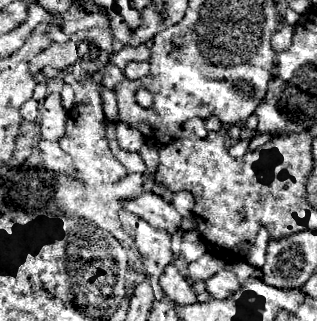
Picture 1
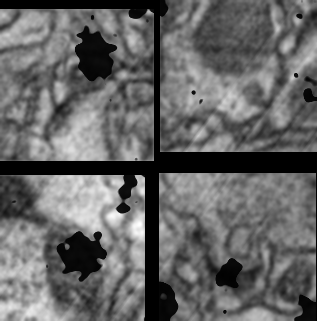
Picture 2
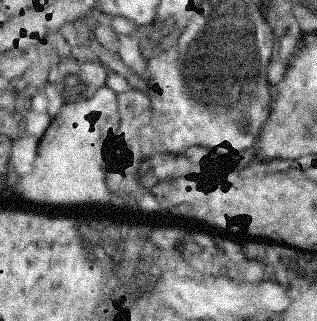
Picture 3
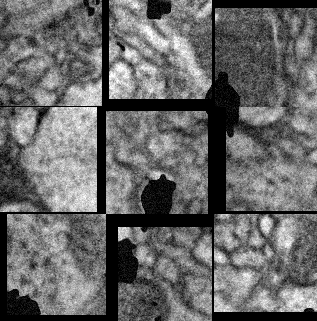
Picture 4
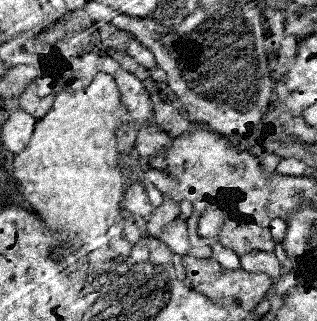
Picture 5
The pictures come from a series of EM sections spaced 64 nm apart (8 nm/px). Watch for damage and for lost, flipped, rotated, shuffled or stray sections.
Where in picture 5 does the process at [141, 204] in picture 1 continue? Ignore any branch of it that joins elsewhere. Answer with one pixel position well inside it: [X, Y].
[135, 198]

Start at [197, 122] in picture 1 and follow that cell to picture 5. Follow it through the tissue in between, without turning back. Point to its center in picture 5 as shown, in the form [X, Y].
[147, 141]

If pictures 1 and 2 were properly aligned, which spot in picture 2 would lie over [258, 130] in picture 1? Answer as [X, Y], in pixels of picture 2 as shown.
[263, 132]

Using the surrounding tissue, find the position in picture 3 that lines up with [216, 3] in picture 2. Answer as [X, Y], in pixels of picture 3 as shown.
[203, 26]

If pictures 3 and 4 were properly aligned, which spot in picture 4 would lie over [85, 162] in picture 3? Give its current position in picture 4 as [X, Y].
[87, 132]

